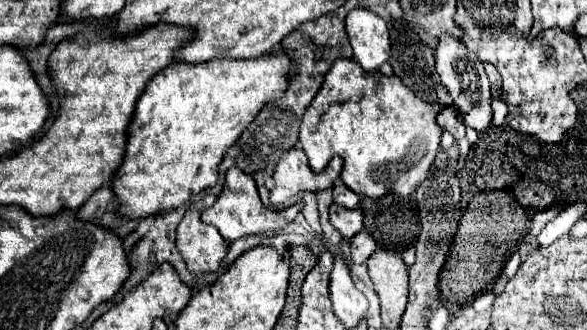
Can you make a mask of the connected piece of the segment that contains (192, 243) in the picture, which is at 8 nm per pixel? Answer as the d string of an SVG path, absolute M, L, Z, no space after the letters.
M206 195L204 199L194 201L176 229L176 247L182 253L190 273L196 277L216 271L228 251L228 243L222 239L218 229L200 221L200 213L214 201L216 195Z

